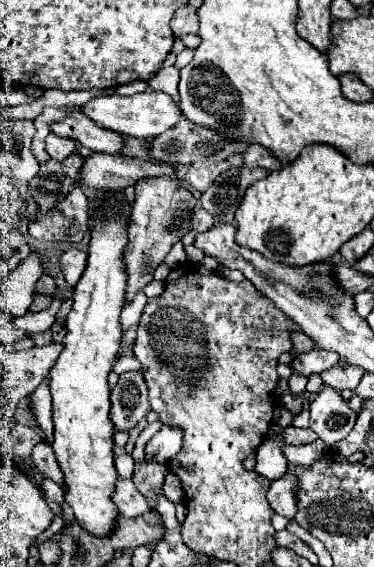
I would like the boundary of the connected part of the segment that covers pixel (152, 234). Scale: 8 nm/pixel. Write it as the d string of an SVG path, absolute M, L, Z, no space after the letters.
M178 176L140 180L140 184L136 184L136 198L128 224L128 244L124 248L124 268L128 270L128 288L124 292L124 304L130 304L134 296L152 280L154 270L162 264L172 244L182 240L186 232L190 232L190 214L194 206L196 196L184 190Z

